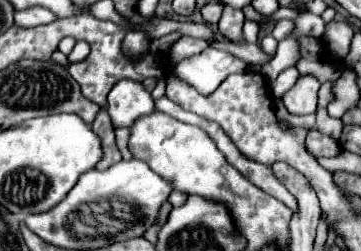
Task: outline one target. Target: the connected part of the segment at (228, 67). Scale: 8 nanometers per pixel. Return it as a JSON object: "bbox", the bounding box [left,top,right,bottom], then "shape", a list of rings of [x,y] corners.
{"bbox":[179,47,249,96],"shape":[[[208,47],[199,56],[183,60],[179,76],[187,80],[199,94],[209,96],[229,74],[245,72],[249,65],[222,50]]]}

